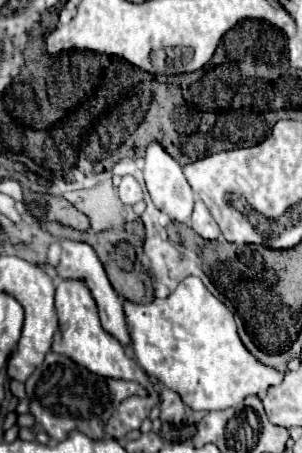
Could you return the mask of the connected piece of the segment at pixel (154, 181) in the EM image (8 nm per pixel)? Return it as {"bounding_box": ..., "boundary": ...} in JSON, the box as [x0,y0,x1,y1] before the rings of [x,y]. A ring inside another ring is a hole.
{"bounding_box":[144,143,194,223],"boundary":[[[158,143],[146,149],[144,181],[158,209],[178,223],[188,223],[194,207],[194,191],[190,189],[178,161]]]}

